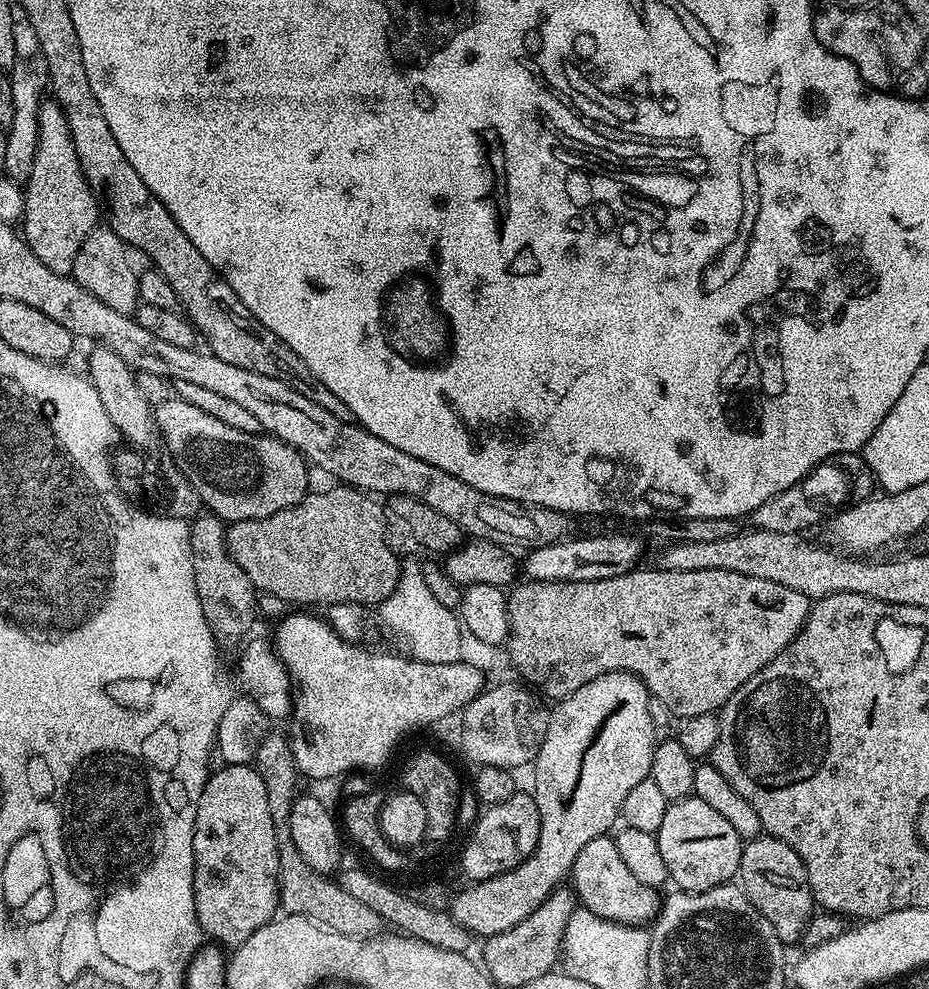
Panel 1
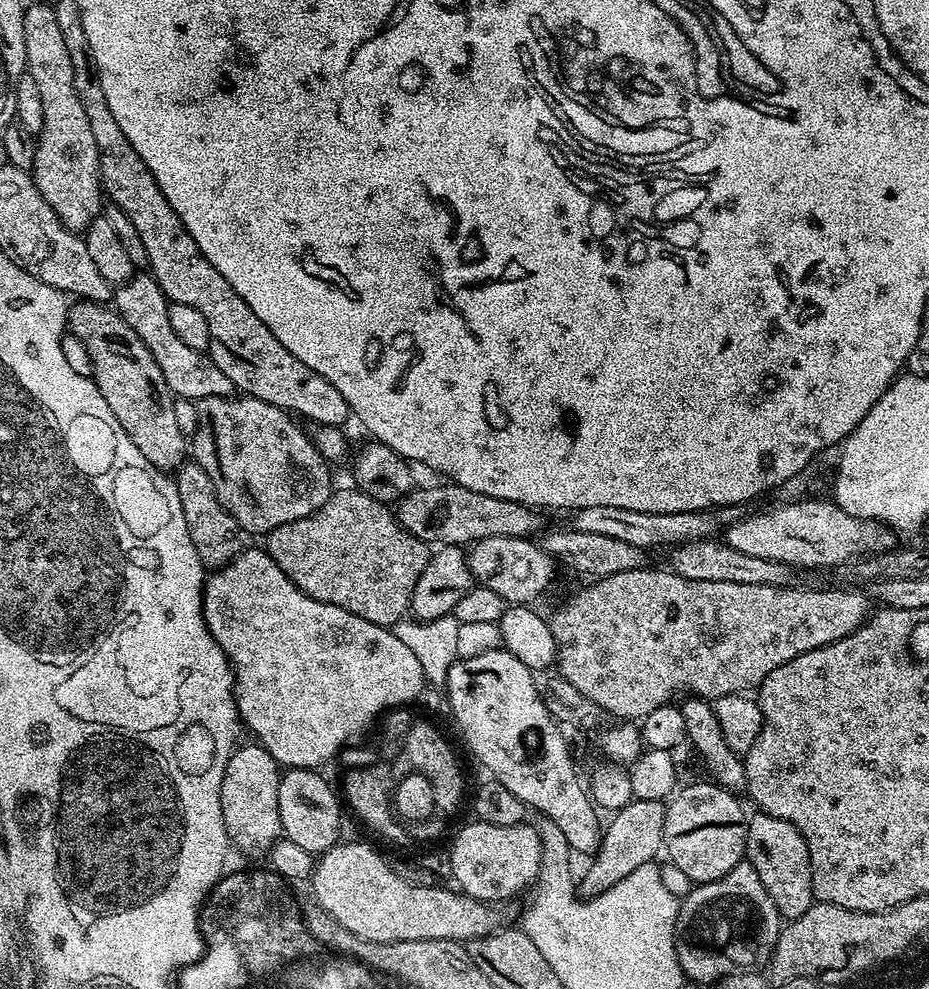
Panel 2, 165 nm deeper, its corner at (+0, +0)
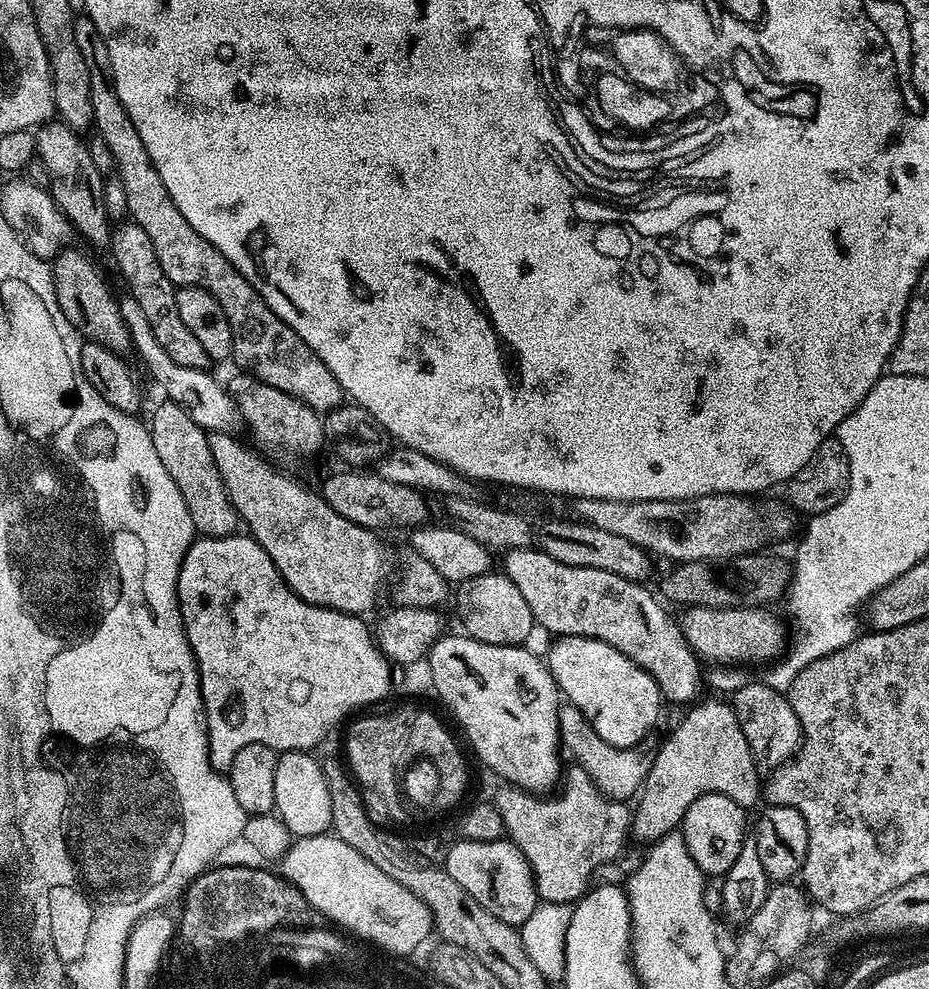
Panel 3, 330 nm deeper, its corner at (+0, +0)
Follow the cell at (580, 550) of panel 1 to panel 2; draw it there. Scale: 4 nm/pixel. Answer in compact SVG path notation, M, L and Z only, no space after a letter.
M482 538L467 549L466 555L473 581L481 588L494 591L508 606L535 605L535 600L551 586L558 571L556 561L532 538Z

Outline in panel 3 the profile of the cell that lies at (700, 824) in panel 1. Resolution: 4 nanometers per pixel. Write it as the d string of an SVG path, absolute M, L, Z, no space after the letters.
M703 792L686 810L682 821L684 841L694 862L704 871L705 877L723 877L734 866L734 858L746 842L744 827L748 820L745 809L738 802L717 792Z

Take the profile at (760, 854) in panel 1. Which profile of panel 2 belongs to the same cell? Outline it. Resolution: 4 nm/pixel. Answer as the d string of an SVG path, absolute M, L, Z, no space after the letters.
M759 810L753 813L748 816L748 833L744 847L747 863L752 864L754 870L758 870L758 878L762 878L766 894L774 898L774 906L778 906L781 917L785 921L798 918L806 914L806 910L810 910L814 903L808 844L790 821L774 818Z

